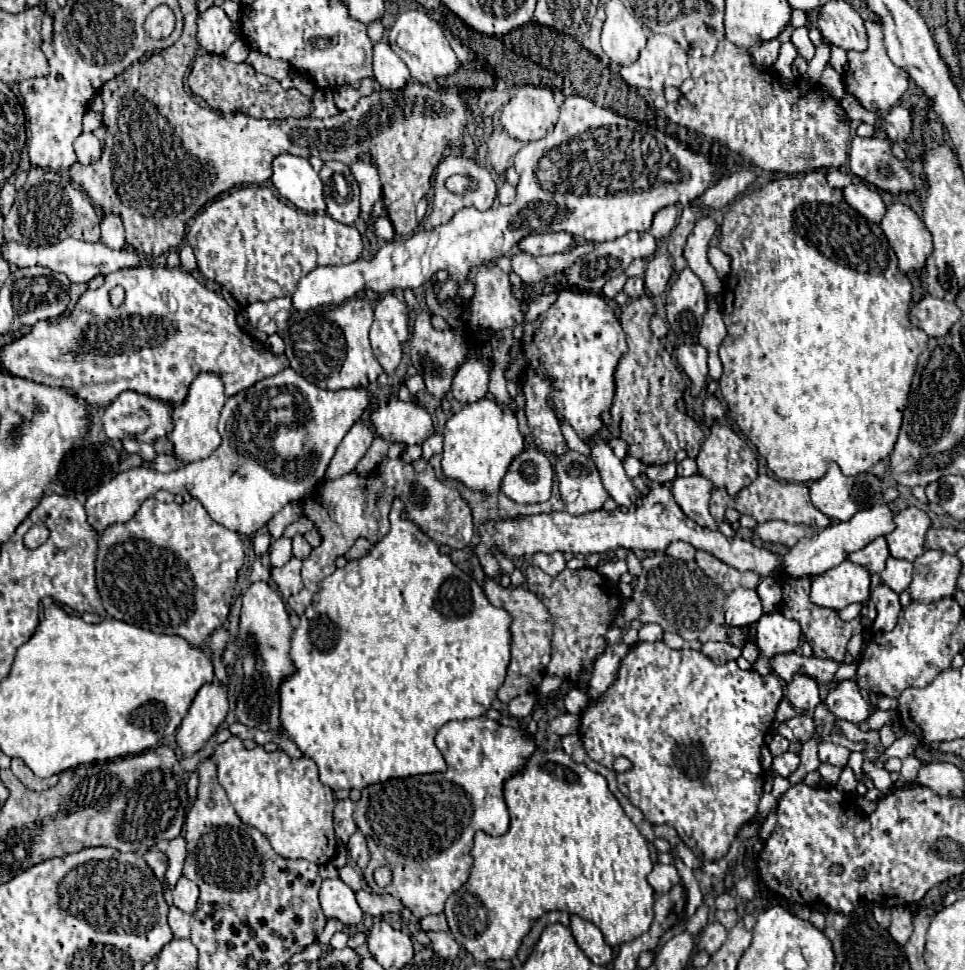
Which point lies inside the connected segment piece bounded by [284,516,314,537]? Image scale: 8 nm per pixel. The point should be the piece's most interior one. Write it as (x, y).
(303, 525)

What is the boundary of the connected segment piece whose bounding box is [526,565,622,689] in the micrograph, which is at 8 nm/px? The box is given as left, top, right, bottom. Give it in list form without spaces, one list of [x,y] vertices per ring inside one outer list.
[[[534,565],[526,567],[526,585],[548,607],[554,623],[552,659],[548,665],[548,673],[562,677],[574,689],[588,687],[588,679],[592,677],[592,663],[600,657],[600,651],[604,651],[604,635],[614,623],[622,605],[618,587],[590,567],[582,567],[576,571],[564,569],[560,575],[550,577]]]

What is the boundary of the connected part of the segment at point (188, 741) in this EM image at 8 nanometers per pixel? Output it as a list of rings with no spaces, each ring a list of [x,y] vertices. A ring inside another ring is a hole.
[[[218,679],[202,685],[176,733],[182,755],[194,755],[216,733],[218,725],[226,719],[226,715],[228,687]]]

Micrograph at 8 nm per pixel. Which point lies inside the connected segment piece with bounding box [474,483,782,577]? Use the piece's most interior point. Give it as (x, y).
(652, 527)

